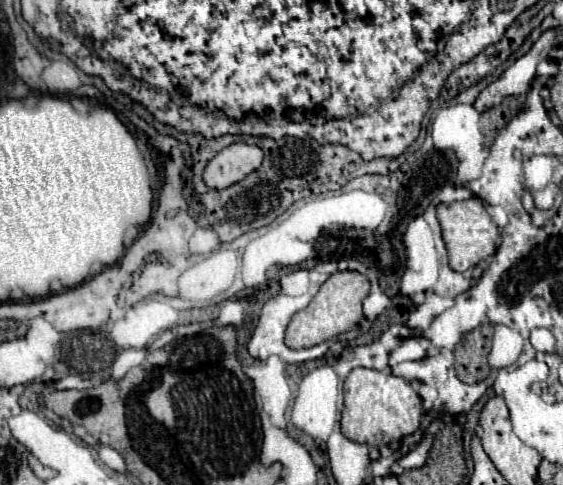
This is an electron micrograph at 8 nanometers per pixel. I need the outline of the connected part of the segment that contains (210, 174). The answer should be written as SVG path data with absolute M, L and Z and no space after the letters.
M235 142L223 148L205 168L203 180L211 188L227 188L255 172L263 162L263 150L257 144Z

